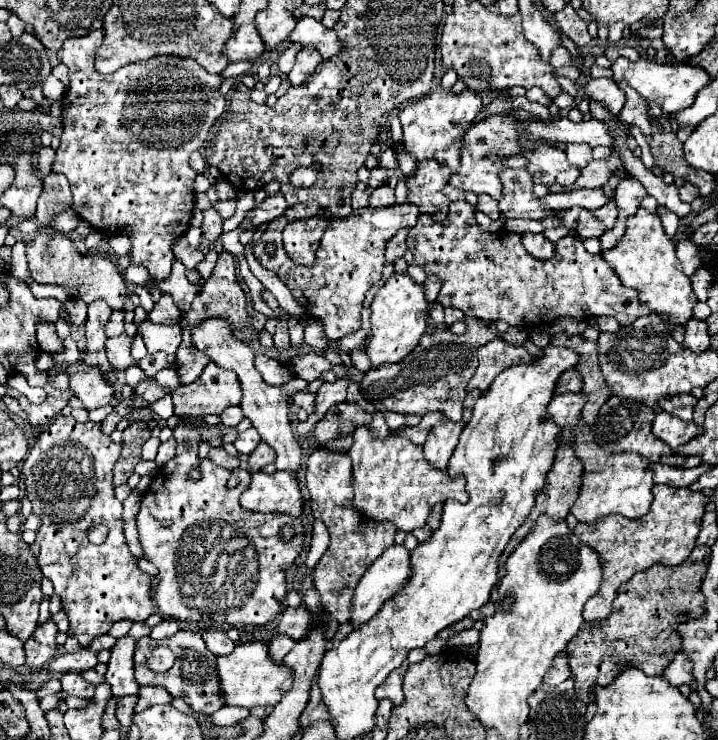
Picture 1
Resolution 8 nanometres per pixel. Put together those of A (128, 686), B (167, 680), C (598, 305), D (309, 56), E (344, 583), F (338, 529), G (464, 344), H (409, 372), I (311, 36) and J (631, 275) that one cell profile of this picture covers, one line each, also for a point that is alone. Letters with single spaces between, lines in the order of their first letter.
A
B
C
D
E F
G H
I
J

